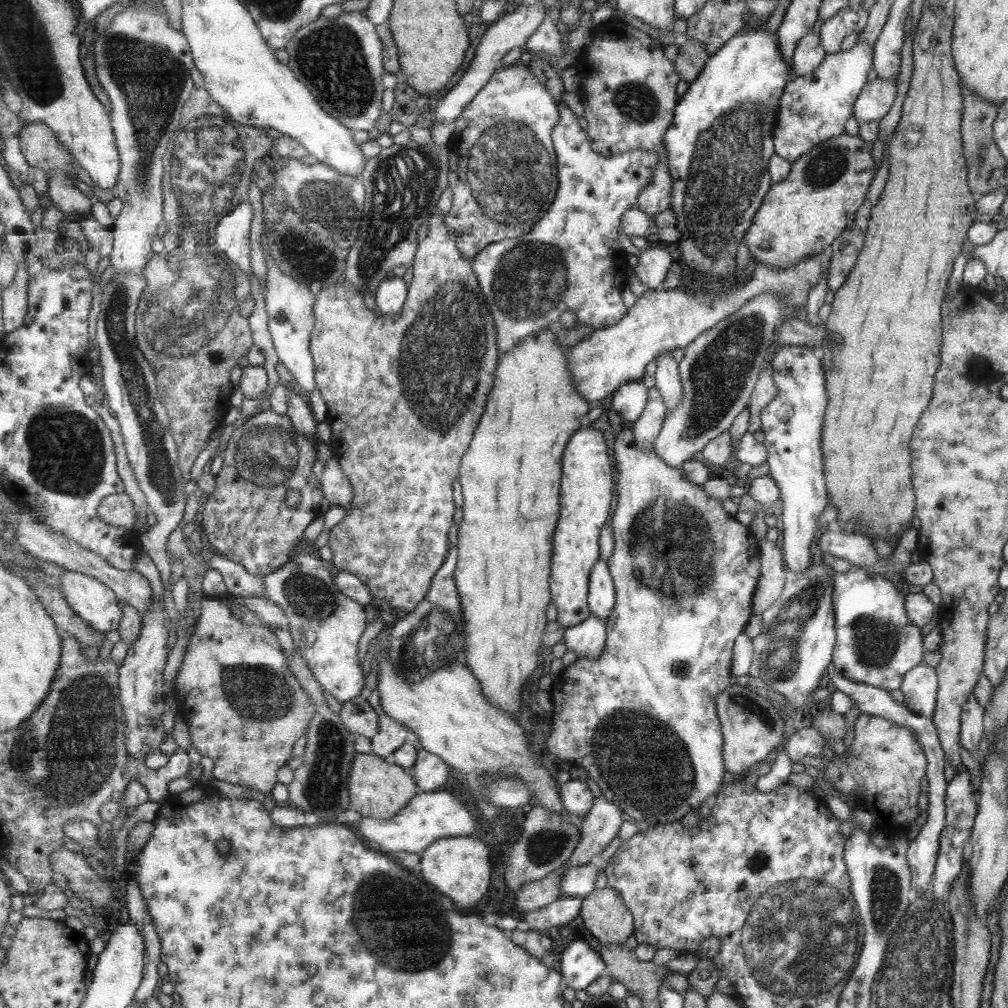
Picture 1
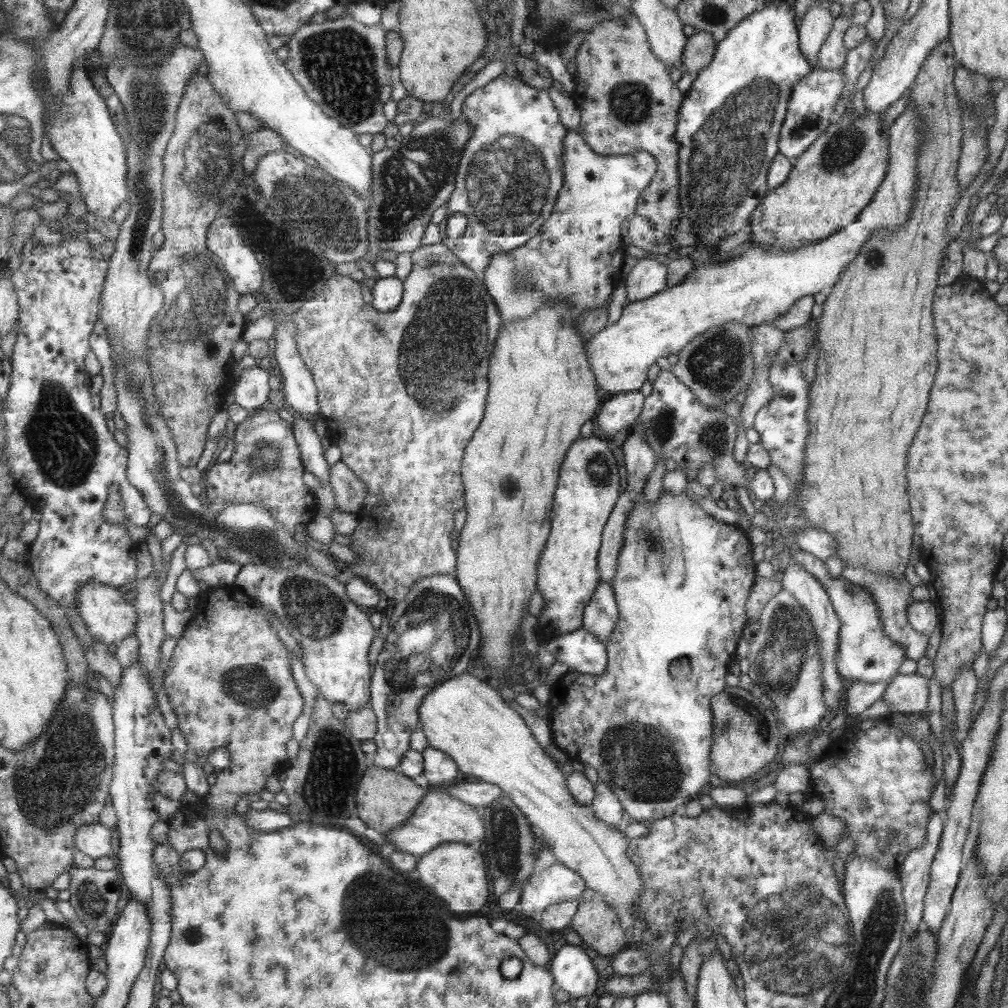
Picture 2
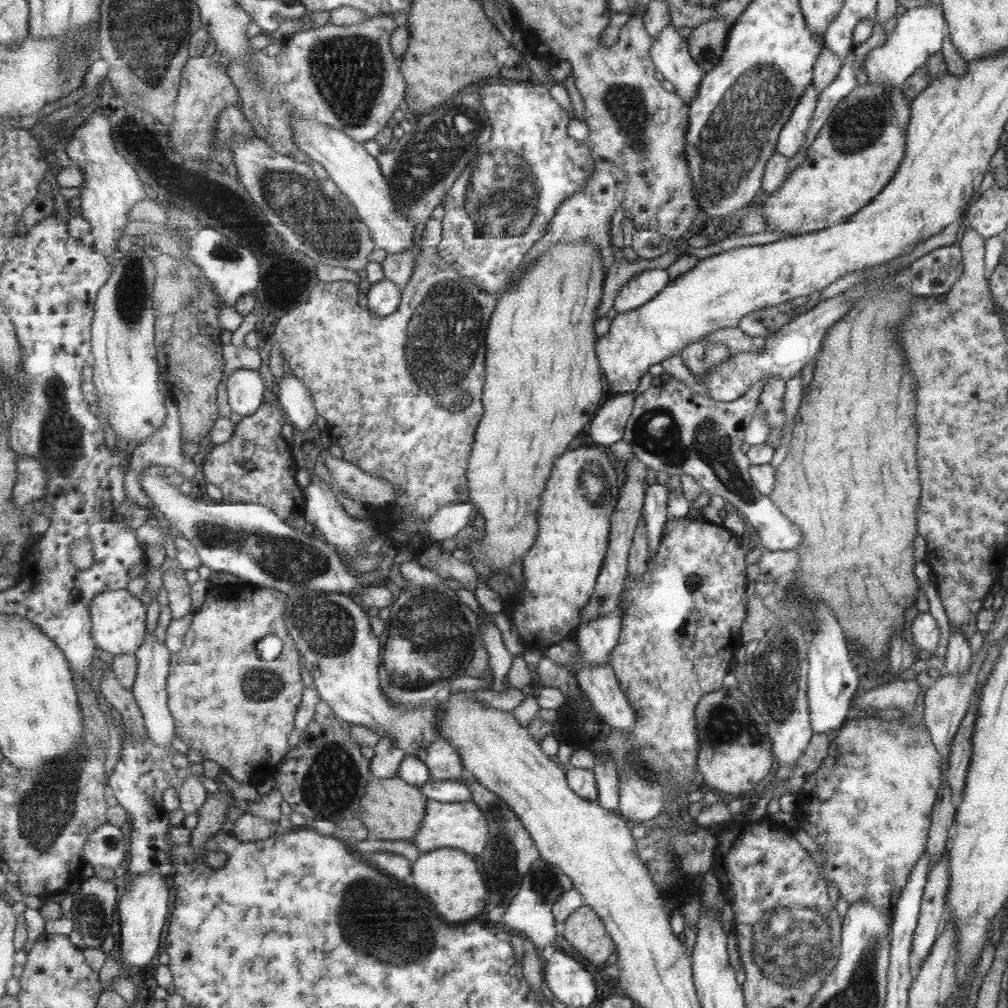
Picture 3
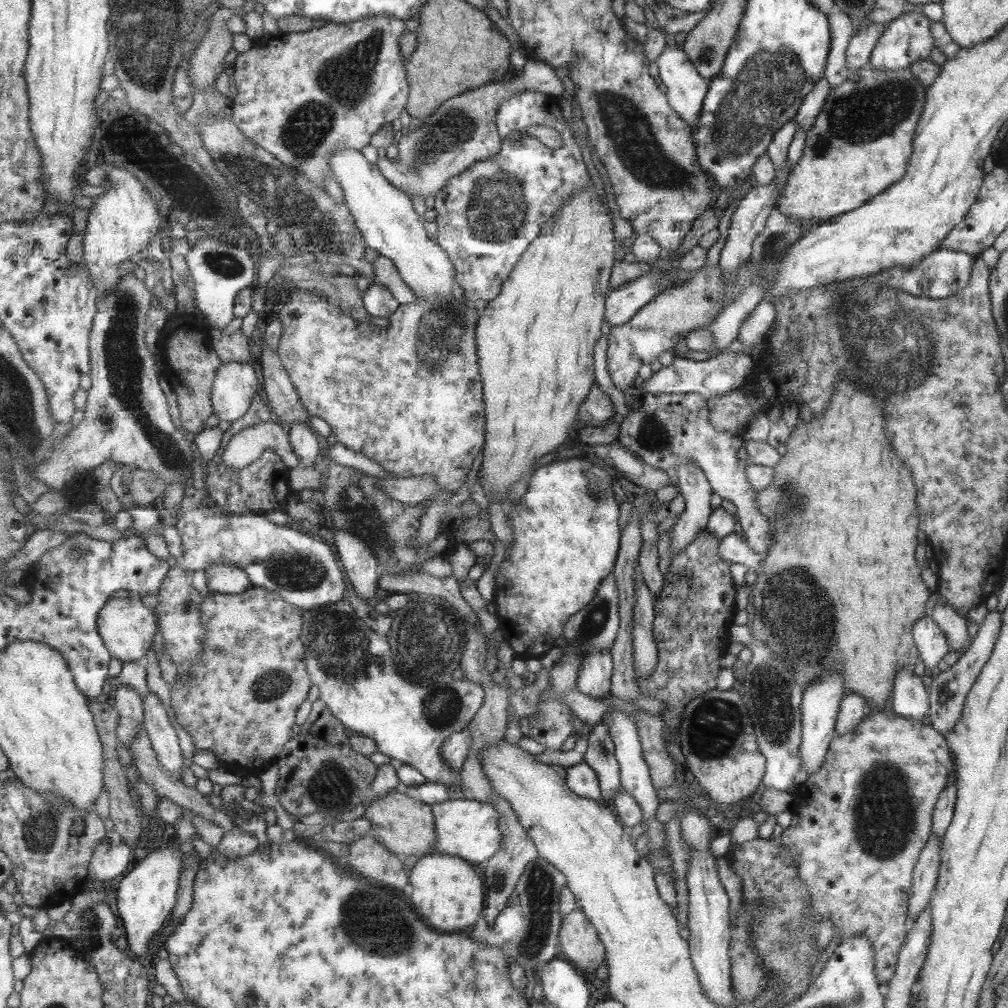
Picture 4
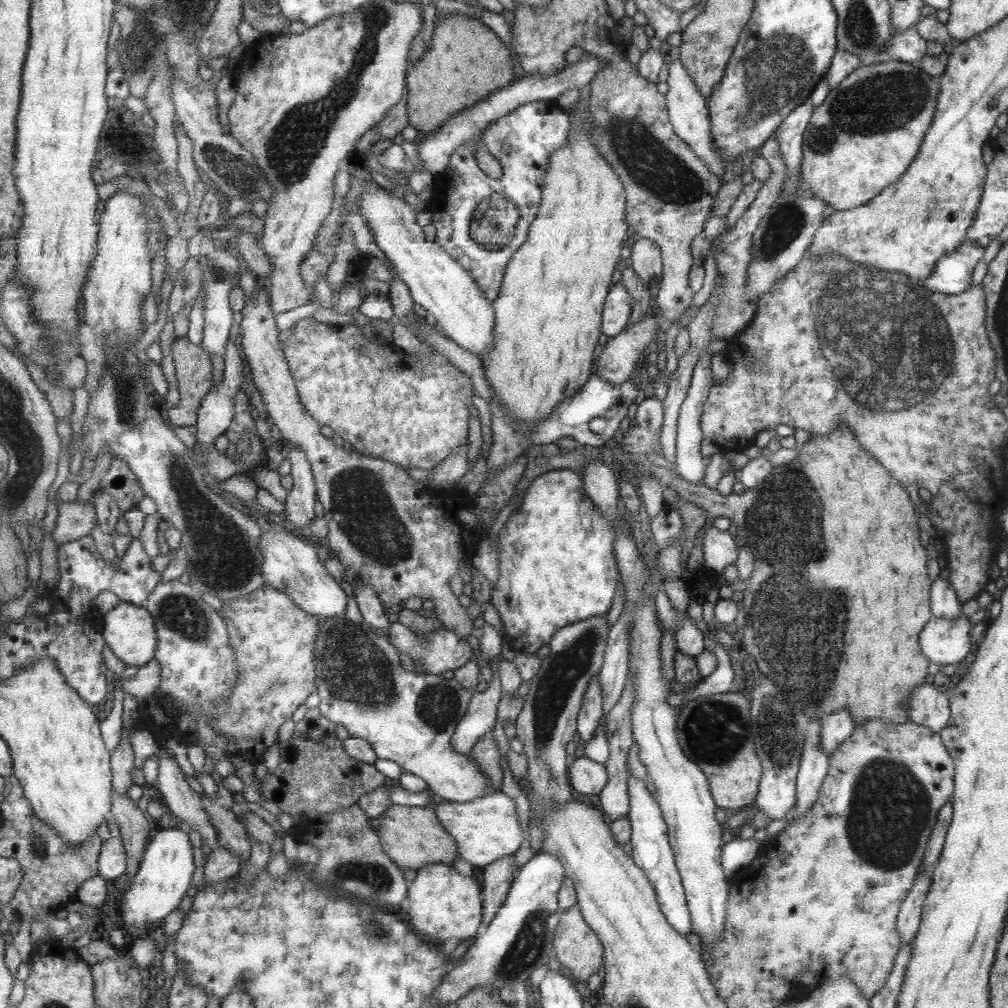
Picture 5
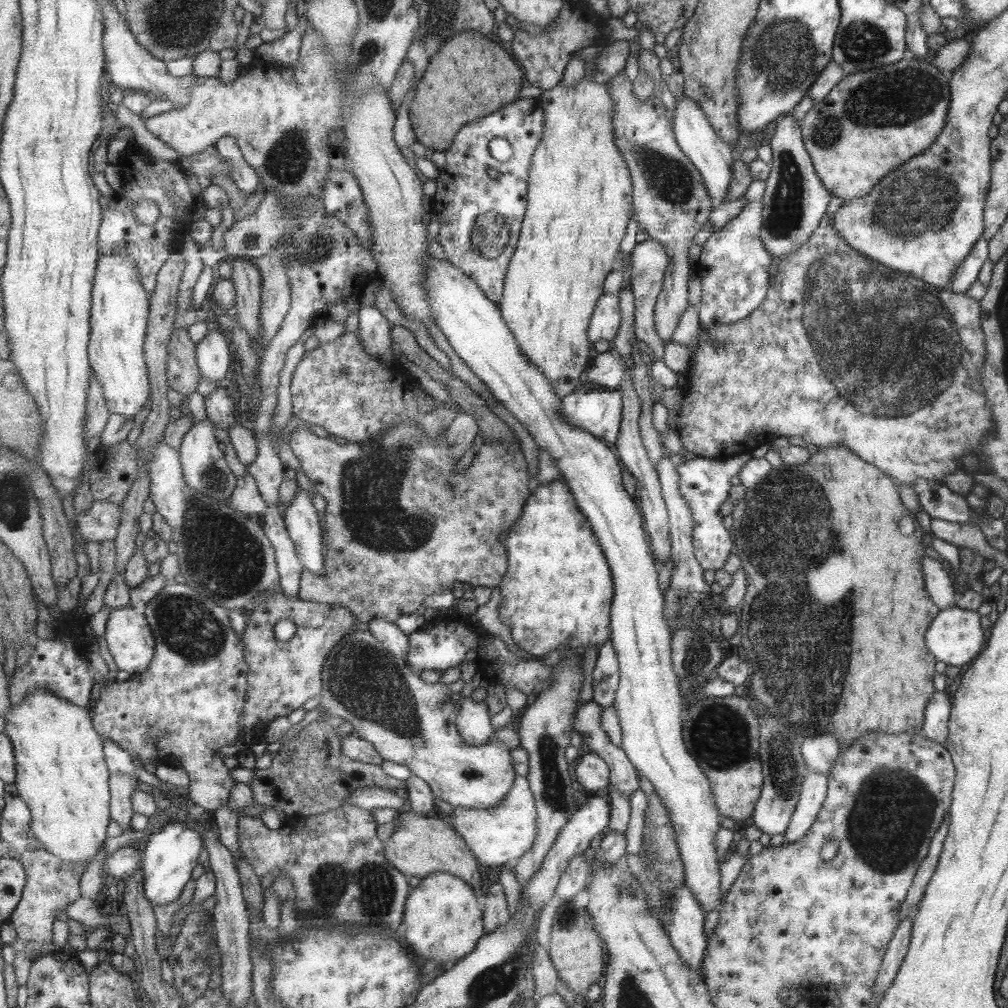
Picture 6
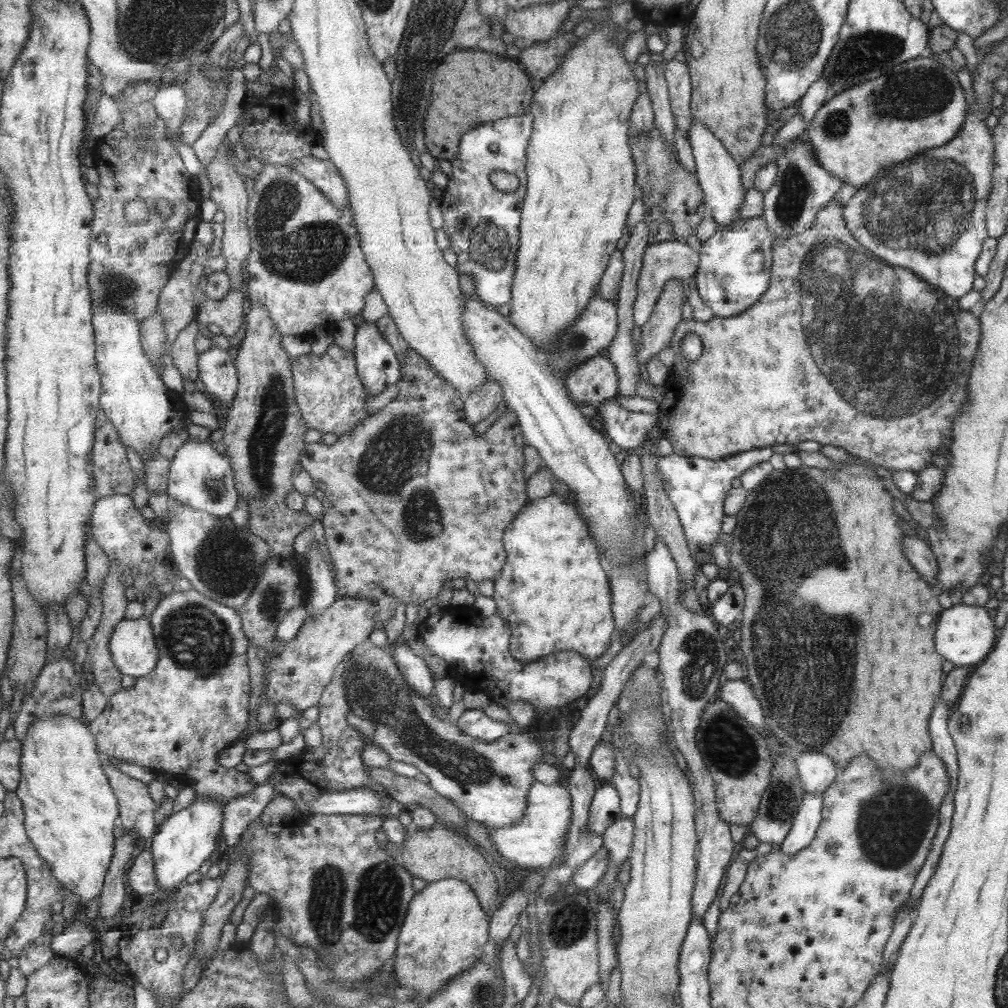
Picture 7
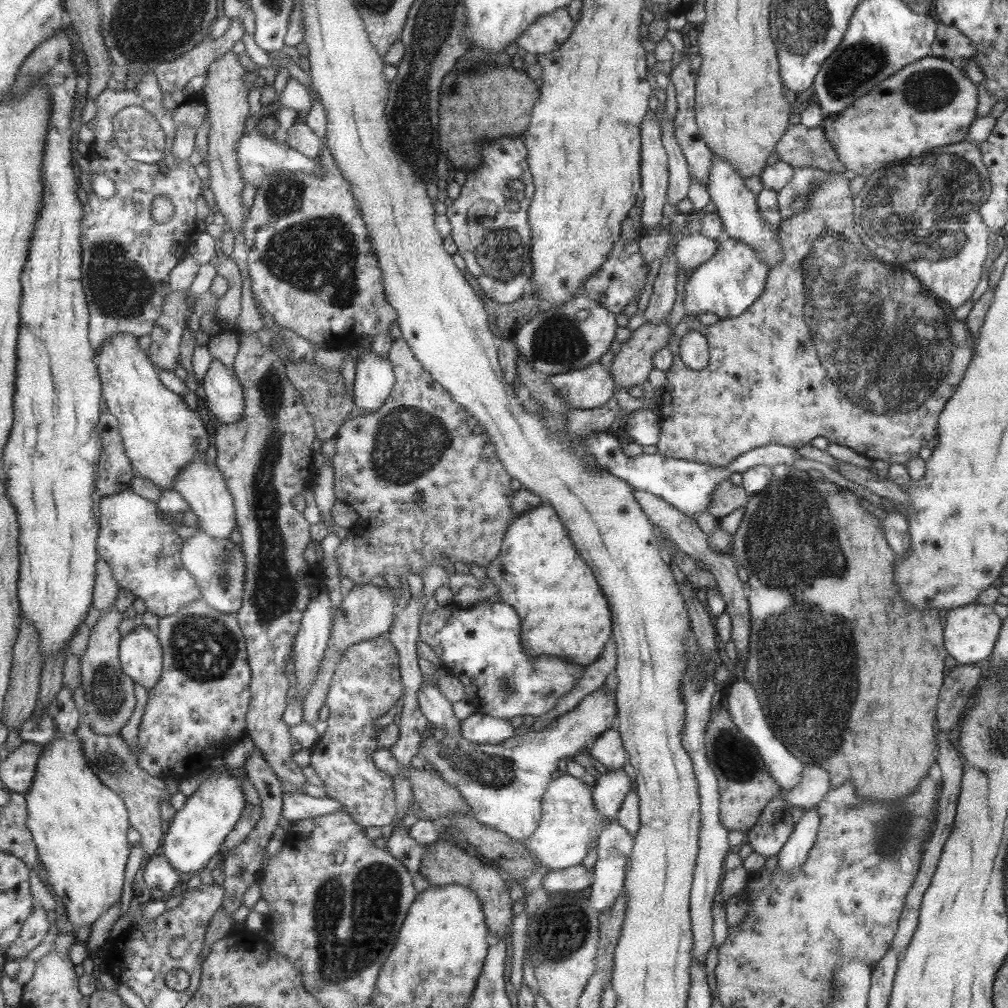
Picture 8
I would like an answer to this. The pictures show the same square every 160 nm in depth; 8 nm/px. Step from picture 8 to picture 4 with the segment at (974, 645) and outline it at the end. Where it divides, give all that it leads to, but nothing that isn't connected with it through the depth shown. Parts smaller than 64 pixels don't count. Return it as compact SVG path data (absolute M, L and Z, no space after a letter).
M927 615L919 618L917 624L913 624L912 628L912 639L919 652L919 660L927 669L932 670L942 656L949 652L947 635Z

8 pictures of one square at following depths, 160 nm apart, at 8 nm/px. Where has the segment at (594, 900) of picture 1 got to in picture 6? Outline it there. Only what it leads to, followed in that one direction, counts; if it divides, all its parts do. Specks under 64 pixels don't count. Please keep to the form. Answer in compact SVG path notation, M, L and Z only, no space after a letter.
M572 902L564 903L557 908L551 927L549 954L557 970L560 970L561 978L575 994L585 995L593 985L605 978L608 959L604 939L596 931L596 923L593 922L587 907L577 908Z

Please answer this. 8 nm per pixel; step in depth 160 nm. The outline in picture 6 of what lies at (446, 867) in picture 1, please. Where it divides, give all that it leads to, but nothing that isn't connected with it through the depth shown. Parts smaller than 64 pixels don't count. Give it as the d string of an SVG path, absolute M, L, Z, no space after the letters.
M436 872L428 874L412 890L407 902L407 914L405 914L405 940L409 948L419 956L418 960L422 964L426 962L436 962L435 968L443 966L445 970L456 964L465 956L475 952L480 940L485 936L484 911L481 904L473 892L471 886L465 879L448 872Z

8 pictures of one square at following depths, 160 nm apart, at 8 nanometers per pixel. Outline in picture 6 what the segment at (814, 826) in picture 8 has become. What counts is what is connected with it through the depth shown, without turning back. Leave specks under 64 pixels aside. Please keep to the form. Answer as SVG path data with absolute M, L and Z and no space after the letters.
M809 771L804 776L800 788L799 801L796 810L792 814L788 828L783 833L783 843L795 842L808 831L819 813L826 795L827 777L819 771Z

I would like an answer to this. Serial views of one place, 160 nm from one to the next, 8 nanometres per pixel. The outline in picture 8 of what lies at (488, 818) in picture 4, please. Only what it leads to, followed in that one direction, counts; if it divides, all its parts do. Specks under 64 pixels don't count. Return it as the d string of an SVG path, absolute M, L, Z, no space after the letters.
M567 771L550 782L548 792L544 794L543 802L544 817L541 818L539 828L524 843L525 846L535 854L536 860L541 865L548 866L551 871L563 870L575 865L580 865L592 850L592 842L597 841L599 833L610 825L610 820L601 817L597 811L593 787L588 786L580 778L569 774Z

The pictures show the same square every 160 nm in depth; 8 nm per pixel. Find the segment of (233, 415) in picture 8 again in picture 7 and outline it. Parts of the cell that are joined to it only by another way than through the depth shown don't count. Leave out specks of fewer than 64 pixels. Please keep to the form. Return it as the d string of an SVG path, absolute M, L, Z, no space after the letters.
M212 347L200 353L199 365L205 391L213 400L220 401L223 408L225 404L229 411L240 385L236 359L233 360L226 350Z

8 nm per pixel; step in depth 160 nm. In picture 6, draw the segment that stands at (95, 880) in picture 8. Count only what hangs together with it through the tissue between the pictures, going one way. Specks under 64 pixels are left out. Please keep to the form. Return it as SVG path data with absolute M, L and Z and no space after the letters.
M37 690L21 704L12 704L6 717L6 734L12 739L16 752L16 785L21 798L32 811L32 829L45 843L50 853L69 864L83 863L86 867L99 854L107 838L107 826L112 821L112 772L104 753L104 738L96 732L93 711L75 706L49 690Z

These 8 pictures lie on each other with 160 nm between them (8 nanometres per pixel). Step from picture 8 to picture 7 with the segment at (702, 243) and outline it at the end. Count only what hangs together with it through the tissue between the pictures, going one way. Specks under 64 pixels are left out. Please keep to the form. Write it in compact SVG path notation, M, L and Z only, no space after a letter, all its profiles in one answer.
M672 238L653 243L648 247L638 280L638 297L634 306L635 326L639 328L645 327L652 319L665 285L671 279L689 279L694 276L699 262L699 250L691 249L683 240Z

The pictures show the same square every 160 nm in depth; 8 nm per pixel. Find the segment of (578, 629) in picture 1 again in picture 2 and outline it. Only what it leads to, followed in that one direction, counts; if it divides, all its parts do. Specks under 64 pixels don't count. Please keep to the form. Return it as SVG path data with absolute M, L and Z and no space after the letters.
M587 627L561 635L547 642L549 649L559 661L581 674L603 676L607 674L608 650L606 644Z

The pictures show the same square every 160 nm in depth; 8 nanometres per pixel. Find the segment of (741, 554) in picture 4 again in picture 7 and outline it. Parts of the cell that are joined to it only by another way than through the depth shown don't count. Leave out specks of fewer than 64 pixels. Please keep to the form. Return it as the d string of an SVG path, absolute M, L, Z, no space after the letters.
M765 447L751 449L716 461L699 457L682 457L676 452L660 457L657 465L659 474L663 477L667 494L678 510L684 539L697 568L710 562L713 542L723 537L721 532L724 517L722 508L727 491L731 488L731 480L739 477L751 466L767 461L772 454L770 447Z

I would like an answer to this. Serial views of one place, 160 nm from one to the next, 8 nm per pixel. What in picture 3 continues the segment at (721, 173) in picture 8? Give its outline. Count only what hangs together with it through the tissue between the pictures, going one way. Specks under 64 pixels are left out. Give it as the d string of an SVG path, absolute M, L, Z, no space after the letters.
M666 26L654 38L652 59L658 71L675 86L677 94L688 106L699 90L705 71L688 53L687 39L677 32L676 26Z

